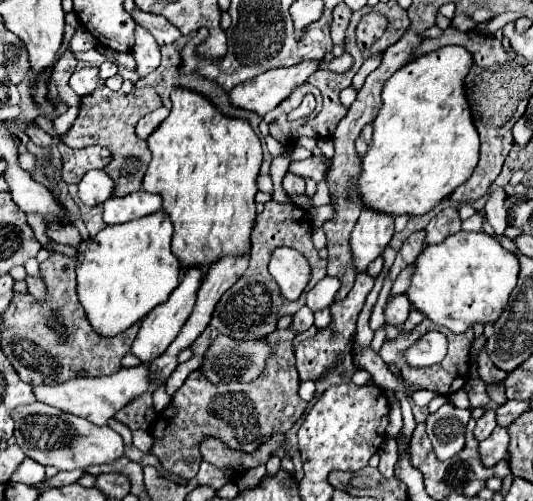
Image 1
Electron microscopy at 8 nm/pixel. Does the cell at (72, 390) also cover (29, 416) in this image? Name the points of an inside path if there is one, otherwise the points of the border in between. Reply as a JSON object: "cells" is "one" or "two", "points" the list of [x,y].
{"cells":"two","points":[[37,402],[46,403],[51,405],[51,407],[61,409],[61,411],[84,417],[98,426],[107,424]]}

